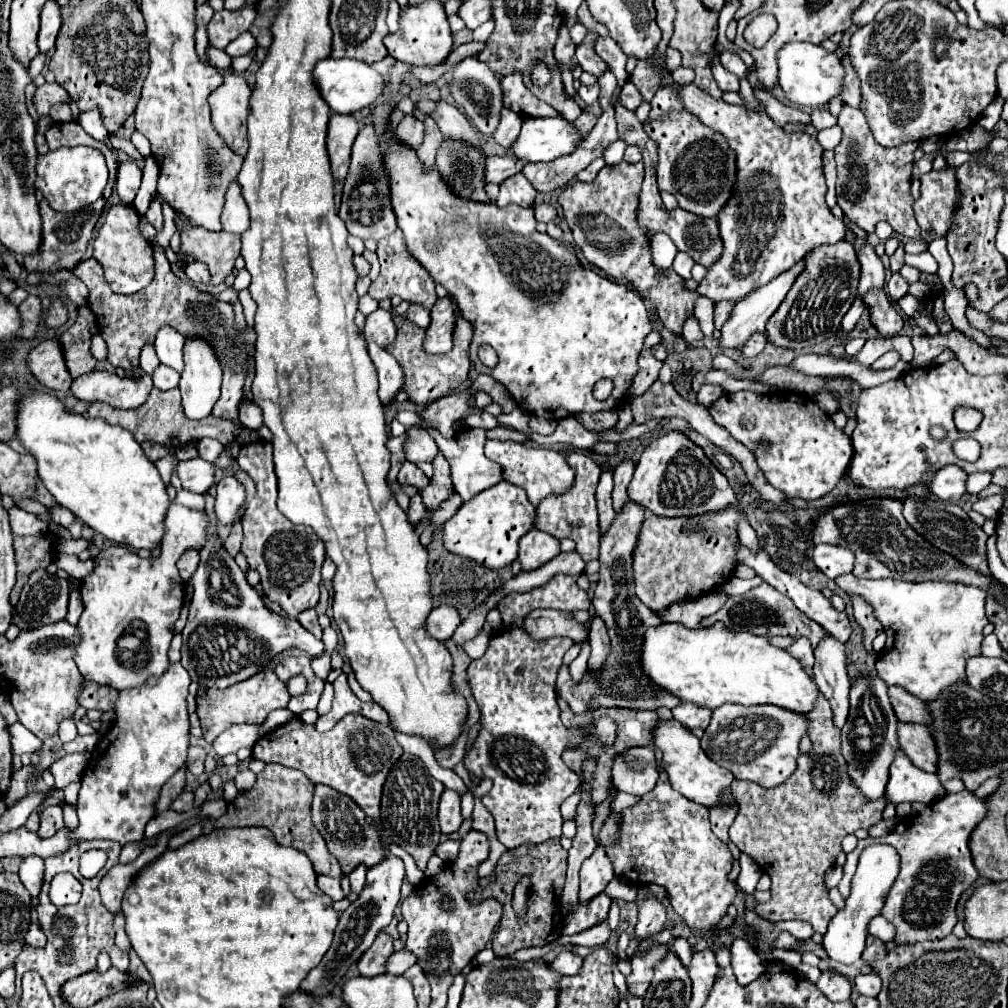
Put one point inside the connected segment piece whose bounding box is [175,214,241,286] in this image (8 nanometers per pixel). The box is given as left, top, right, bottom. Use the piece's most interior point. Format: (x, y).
(219, 251)

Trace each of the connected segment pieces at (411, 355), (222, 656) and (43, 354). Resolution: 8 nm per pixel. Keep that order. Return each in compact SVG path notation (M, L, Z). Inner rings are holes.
M393 312L393 322L397 326L397 336L395 336L395 342L391 346L387 346L385 350L389 354L393 354L395 360L403 366L403 372L405 372L405 392L411 396L411 400L415 404L427 406L427 404L439 400L441 396L445 396L447 392L451 392L453 388L461 386L467 380L469 368L471 368L469 342L473 338L473 326L463 316L457 316L457 320L455 320L453 350L447 352L447 354L439 354L439 356L429 356L423 350L423 330L417 328L411 320L407 320L403 316L397 316Z
M207 538L205 548L201 550L201 564L197 572L191 578L191 584L195 588L193 600L189 606L189 618L187 626L183 628L183 648L181 648L181 664L185 670L189 670L189 676L193 682L201 686L215 686L215 688L229 688L237 684L239 680L245 680L253 676L255 672L269 666L269 660L277 654L281 654L287 648L301 648L311 658L323 654L323 642L317 640L311 632L307 632L297 620L281 618L273 612L269 612L263 606L261 596L255 592L255 588L249 586L245 574L235 564L235 558L231 558L221 546L219 538L211 540ZM213 558L219 558L223 566L229 568L231 574L235 574L237 580L235 586L239 590L239 606L221 606L211 600L209 596L209 564Z
M55 338L41 342L27 354L27 368L33 378L49 390L67 392L73 382L63 360L63 350Z

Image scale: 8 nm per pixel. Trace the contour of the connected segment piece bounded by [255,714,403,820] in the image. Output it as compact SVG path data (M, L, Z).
M347 714L333 730L321 734L315 726L301 722L301 718L291 718L283 726L267 732L255 744L255 758L263 762L283 764L287 768L301 770L313 784L325 784L341 794L347 794L355 804L373 820L379 818L381 788L391 766L403 754L395 732L387 724L371 722L359 714Z

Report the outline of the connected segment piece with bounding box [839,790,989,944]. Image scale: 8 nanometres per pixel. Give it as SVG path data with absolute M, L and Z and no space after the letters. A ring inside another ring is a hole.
M957 792L945 794L943 798L931 802L921 814L911 814L897 822L897 828L881 838L865 838L859 840L857 848L847 854L847 862L843 866L845 874L839 882L839 892L843 898L849 896L851 878L857 868L857 860L863 848L873 842L891 844L901 856L901 874L895 880L883 916L897 928L897 944L921 942L921 940L939 940L953 932L957 924L957 902L961 894L979 878L979 872L973 866L969 838L975 830L977 822L987 816L987 800L989 796L975 796L973 792Z

